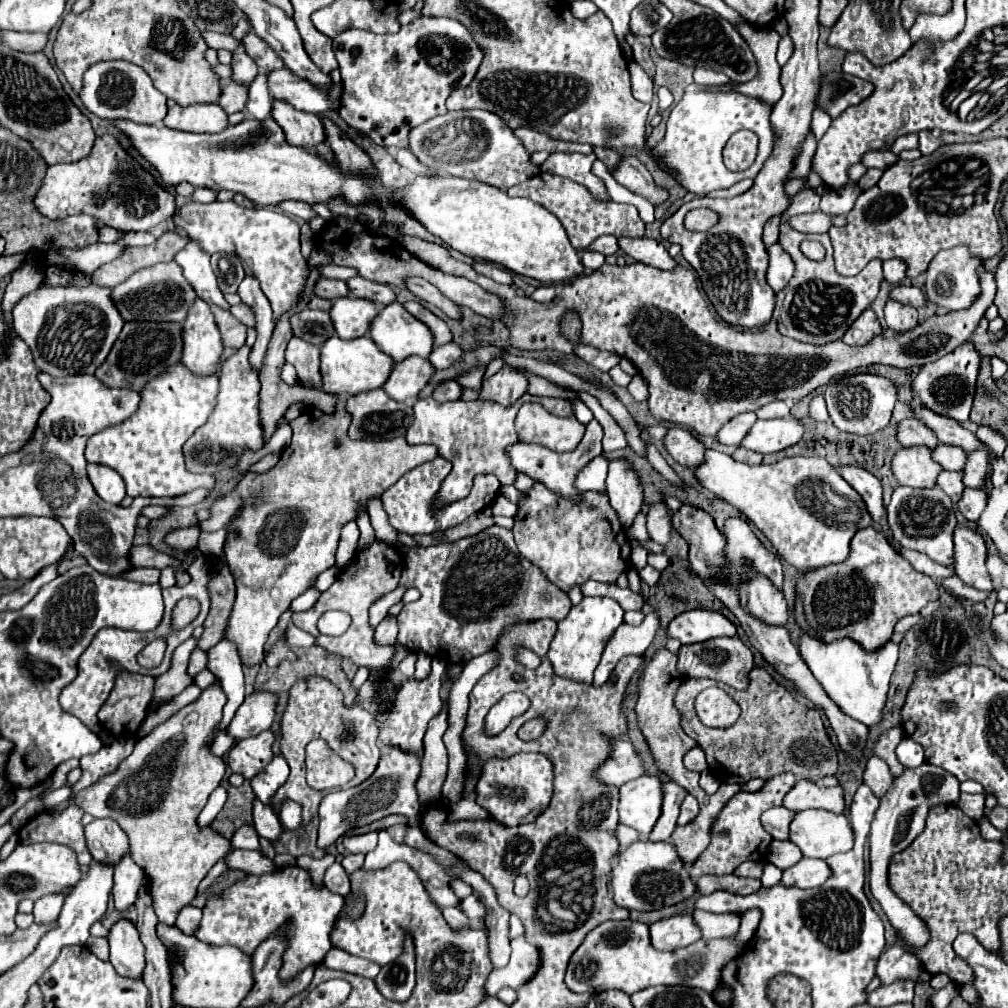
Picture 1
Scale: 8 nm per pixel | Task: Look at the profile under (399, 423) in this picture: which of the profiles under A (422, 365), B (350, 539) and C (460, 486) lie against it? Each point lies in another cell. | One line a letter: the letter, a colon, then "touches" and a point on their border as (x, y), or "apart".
A: touches (393, 398)
B: apart
C: touches (413, 419)

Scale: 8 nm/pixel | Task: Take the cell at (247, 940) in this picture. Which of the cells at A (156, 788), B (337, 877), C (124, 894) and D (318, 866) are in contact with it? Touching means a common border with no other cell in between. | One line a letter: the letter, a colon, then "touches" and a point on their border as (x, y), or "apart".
A: touches (263, 873)
B: touches (334, 892)
C: apart
D: touches (309, 875)

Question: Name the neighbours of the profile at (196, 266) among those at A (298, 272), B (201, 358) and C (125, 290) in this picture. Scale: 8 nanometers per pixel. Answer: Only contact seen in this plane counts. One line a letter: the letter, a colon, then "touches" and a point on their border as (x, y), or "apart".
A: touches (200, 245)
B: touches (203, 300)
C: touches (186, 279)

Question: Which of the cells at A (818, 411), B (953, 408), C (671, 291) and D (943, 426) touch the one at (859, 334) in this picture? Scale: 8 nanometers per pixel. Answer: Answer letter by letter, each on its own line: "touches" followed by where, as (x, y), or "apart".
A: apart
B: apart
C: touches (860, 345)
D: apart

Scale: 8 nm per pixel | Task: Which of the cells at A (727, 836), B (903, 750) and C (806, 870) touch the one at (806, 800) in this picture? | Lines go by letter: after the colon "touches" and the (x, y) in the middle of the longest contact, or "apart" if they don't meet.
A: touches (789, 791)
B: apart
C: apart

